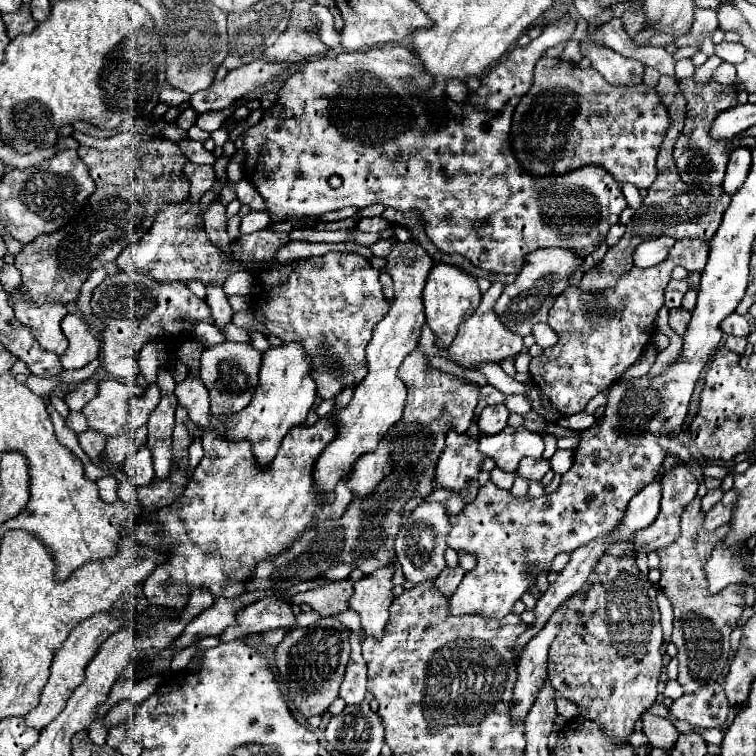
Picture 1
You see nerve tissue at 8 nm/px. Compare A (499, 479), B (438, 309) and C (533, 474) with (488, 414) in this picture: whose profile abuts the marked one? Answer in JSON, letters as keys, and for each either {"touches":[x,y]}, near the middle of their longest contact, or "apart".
{"A":"apart","B":"apart","C":"apart"}

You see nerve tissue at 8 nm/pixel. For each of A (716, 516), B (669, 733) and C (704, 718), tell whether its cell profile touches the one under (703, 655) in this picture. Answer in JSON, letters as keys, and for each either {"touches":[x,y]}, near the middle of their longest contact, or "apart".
{"A":{"touches":[710,530]},"B":"apart","C":{"touches":[707,683]}}

